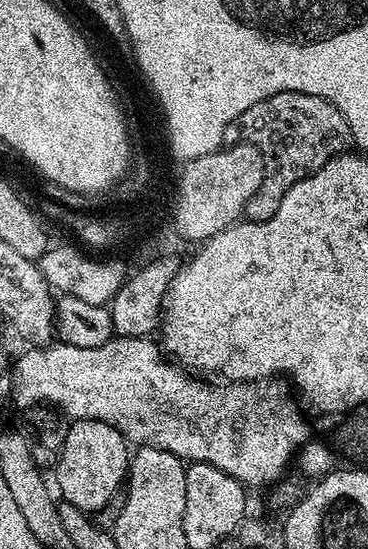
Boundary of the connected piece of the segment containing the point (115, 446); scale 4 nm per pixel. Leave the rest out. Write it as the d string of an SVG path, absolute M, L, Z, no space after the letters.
M76 420L70 425L68 430L68 436L65 438L64 449L61 450L60 458L58 460L57 472L59 472L59 492L63 495L62 499L66 503L77 506L85 513L95 514L98 513L101 506L105 506L105 502L109 502L109 498L113 498L115 492L120 491L124 487L125 481L127 479L127 465L129 463L129 444L128 441L123 439L123 436L118 432L113 426L109 426L105 422L100 420Z

